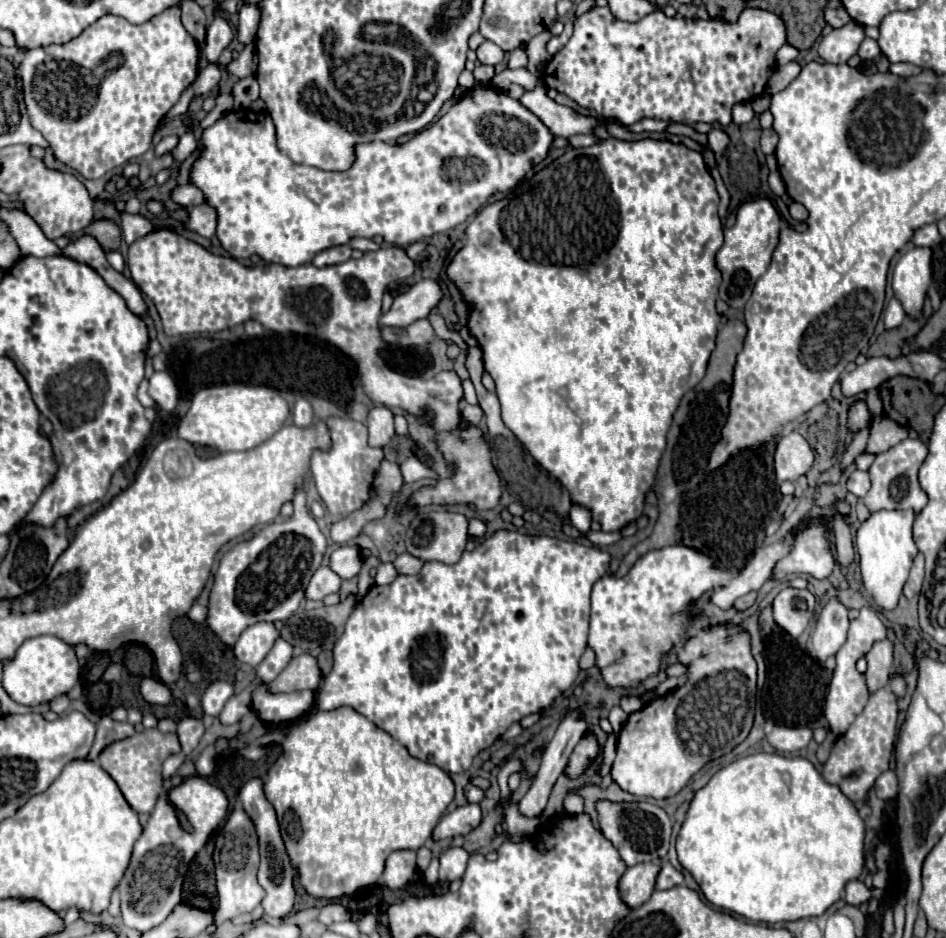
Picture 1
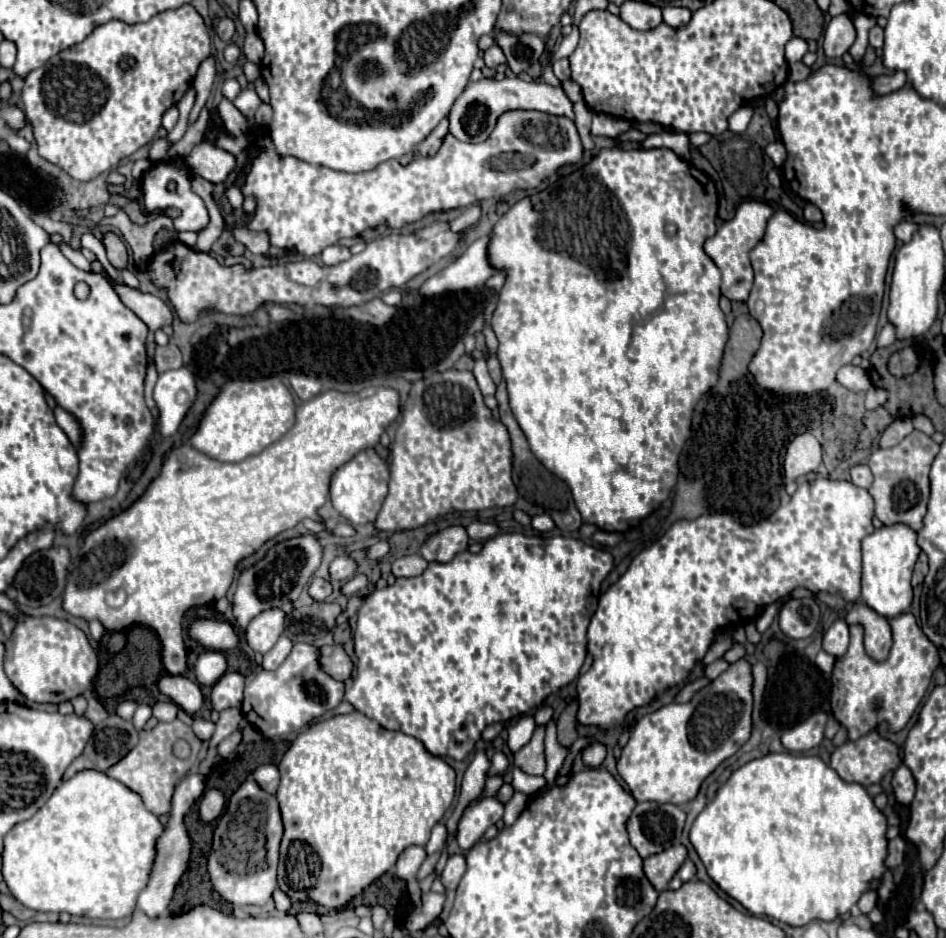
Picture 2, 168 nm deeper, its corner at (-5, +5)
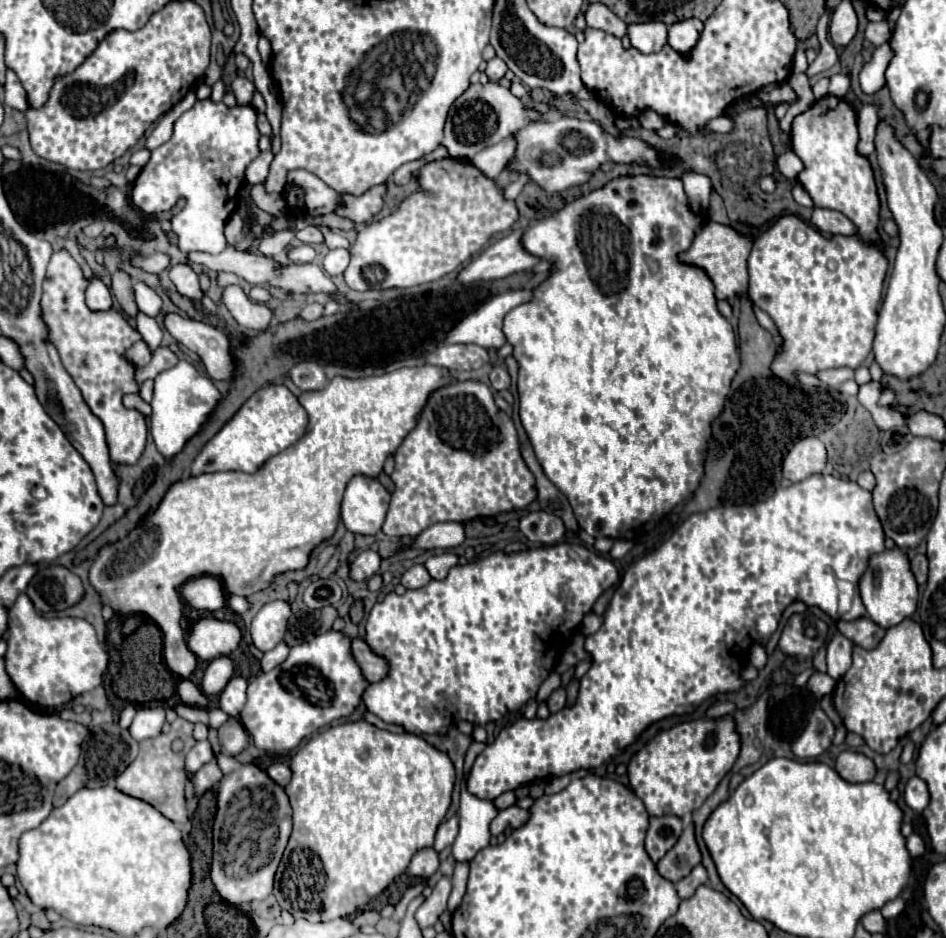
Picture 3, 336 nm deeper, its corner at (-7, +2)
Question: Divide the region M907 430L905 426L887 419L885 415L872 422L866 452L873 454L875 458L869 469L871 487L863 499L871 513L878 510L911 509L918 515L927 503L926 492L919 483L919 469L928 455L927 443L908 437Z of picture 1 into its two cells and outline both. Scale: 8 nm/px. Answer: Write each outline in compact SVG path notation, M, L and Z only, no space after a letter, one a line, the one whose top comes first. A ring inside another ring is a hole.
M885 415L876 418L870 428L866 452L875 457L890 450L892 446L908 437L907 430L905 426L901 426L895 420L887 419Z
M906 437L892 446L890 450L875 456L869 469L871 487L863 502L869 512L878 510L914 510L915 515L921 512L921 508L927 503L927 495L919 483L919 469L928 455L927 443L921 439Z

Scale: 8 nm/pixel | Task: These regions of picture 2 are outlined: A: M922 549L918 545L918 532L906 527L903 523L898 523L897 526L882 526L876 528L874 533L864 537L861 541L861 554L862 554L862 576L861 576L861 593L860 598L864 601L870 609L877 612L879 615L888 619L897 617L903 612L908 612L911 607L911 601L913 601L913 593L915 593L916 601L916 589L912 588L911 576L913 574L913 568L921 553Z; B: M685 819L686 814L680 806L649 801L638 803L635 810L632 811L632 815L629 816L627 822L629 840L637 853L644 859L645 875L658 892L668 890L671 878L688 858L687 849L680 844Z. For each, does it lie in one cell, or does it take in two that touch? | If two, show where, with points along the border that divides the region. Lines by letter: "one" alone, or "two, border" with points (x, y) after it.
A: one
B: two, border (679, 844), (673, 844), (644, 859)

